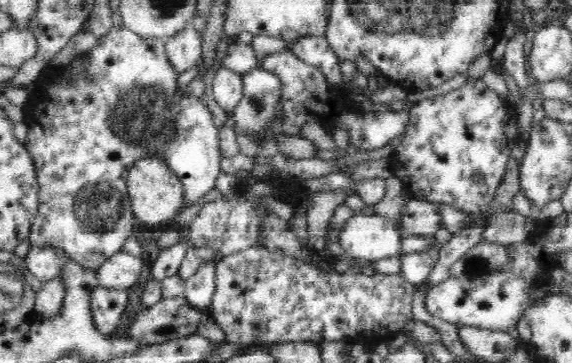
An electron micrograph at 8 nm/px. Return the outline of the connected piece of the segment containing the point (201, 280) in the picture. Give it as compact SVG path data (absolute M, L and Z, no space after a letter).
M215 259L203 261L186 281L184 297L190 305L207 311L216 292L216 264Z

